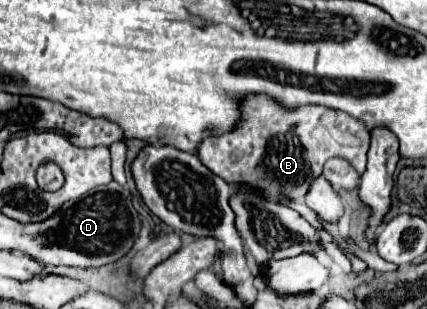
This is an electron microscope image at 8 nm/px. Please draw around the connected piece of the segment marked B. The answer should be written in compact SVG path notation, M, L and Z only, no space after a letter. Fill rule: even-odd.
M249 97L249 101L245 101L245 121L241 121L241 129L233 129L233 133L223 133L221 137L207 137L205 143L201 143L199 159L229 185L247 183L259 187L269 199L279 201L283 193L301 201L311 181L321 175L321 169L323 177L337 189L355 189L359 185L359 173L365 171L367 151L369 131L363 121L349 117L349 113L325 109L321 105L291 111L281 109L281 105L269 101L269 97ZM333 157L345 157L353 167L345 159Z

